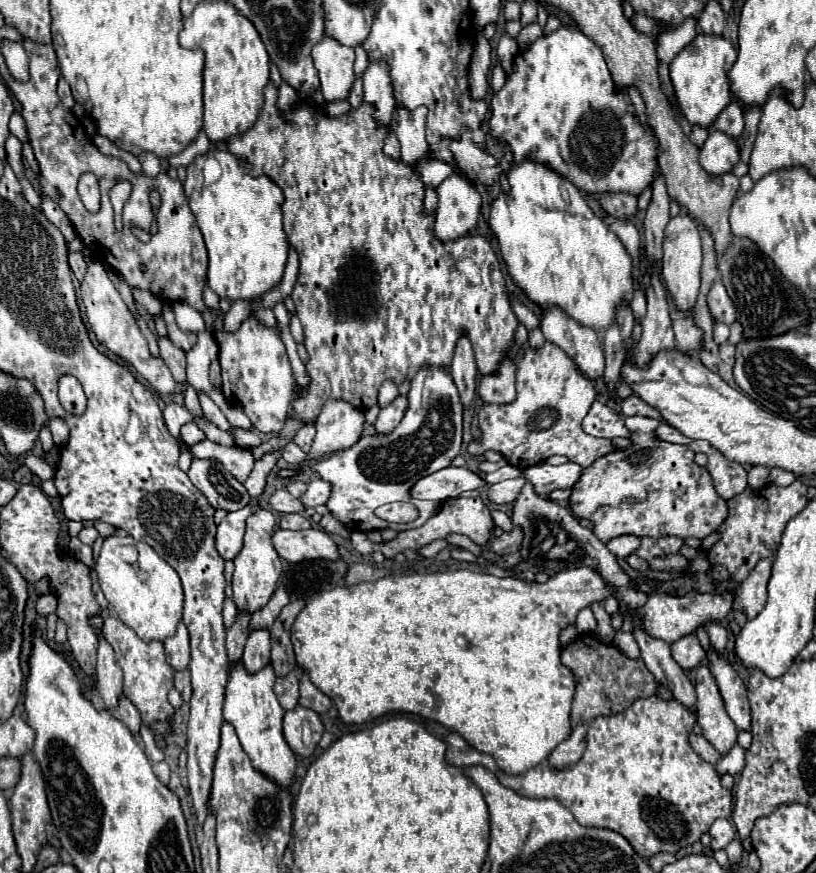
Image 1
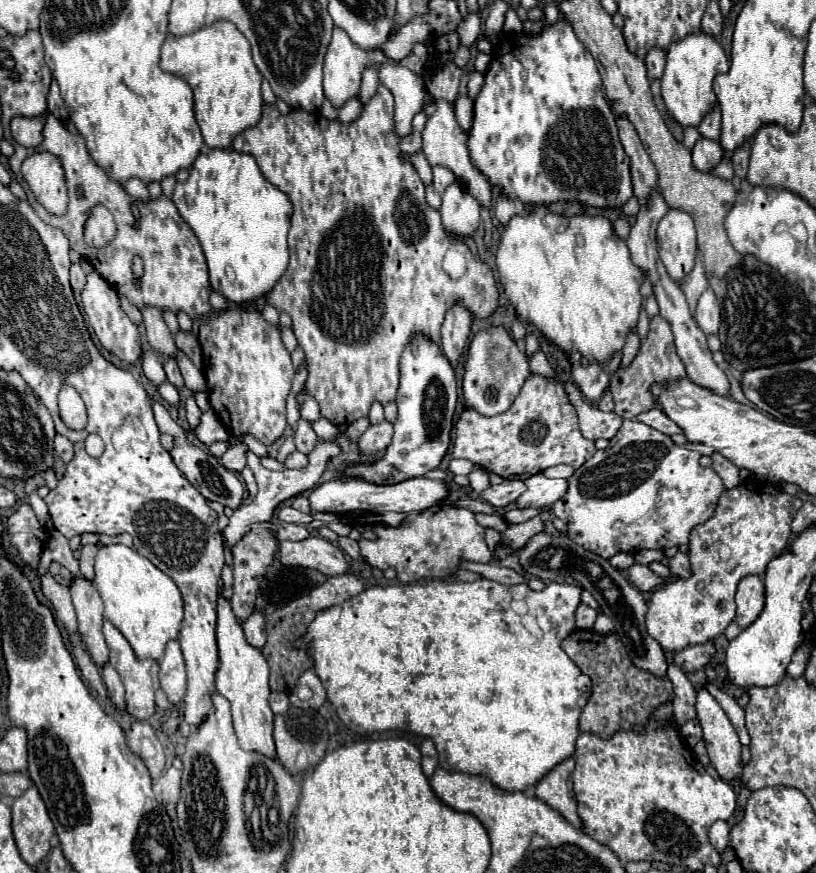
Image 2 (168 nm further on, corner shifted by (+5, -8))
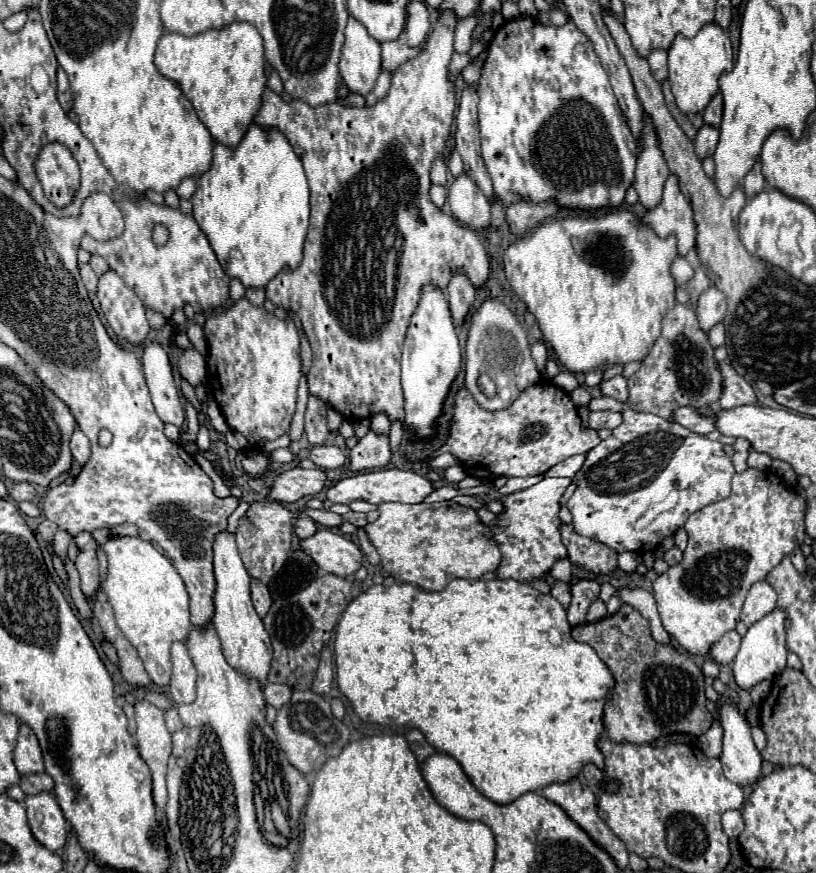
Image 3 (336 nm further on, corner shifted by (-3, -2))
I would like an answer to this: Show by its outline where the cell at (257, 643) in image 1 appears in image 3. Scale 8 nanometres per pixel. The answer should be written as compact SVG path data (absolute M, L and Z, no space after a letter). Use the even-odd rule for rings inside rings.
M252 580L252 604L254 604L260 618L264 618L268 608L272 606L272 598L270 598L266 584L260 584L258 580Z

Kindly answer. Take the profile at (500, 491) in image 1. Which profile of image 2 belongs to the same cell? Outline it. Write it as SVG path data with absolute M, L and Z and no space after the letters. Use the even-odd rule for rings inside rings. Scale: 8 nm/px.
M504 480L504 482L498 484L498 486L486 488L486 490L480 494L480 498L482 498L484 502L490 502L490 504L496 506L496 508L506 508L508 504L516 502L516 500L520 498L520 494L524 494L524 490L526 490L526 486L524 486L522 480Z

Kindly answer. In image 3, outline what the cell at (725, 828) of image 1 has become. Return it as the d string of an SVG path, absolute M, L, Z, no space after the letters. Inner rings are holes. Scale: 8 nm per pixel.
M728 810L722 814L722 826L724 832L730 838L738 838L738 834L744 830L744 820L742 820L742 812L740 810Z

